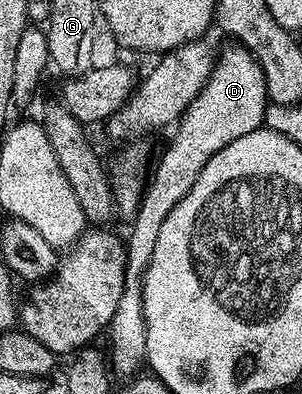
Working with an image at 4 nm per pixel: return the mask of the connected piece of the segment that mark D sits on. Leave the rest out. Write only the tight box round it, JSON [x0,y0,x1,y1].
[109,45,269,375]

